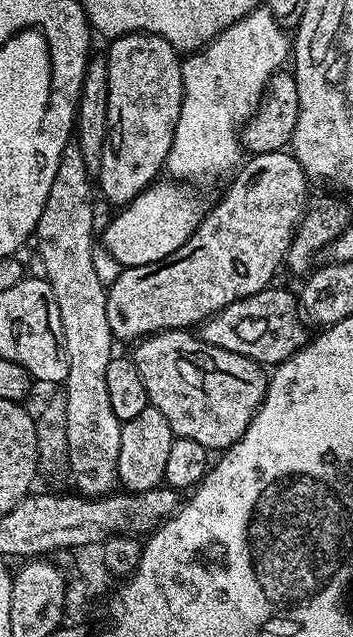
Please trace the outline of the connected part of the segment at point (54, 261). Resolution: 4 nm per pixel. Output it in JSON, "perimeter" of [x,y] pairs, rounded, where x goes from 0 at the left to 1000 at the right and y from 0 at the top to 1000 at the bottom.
{"perimeter":[[[198,226],[167,251],[167,265],[156,268],[156,284],[144,289],[144,301],[133,308],[133,320],[122,320],[122,339],[110,339],[110,352],[99,363],[99,381],[116,397],[116,411],[127,416],[122,435],[144,446],[156,458],[156,471],[167,477],[167,496],[178,509],[184,529],[184,557],[195,560],[195,582],[178,606],[190,628],[190,703],[195,705],[195,739],[207,757],[232,777],[280,782],[323,774],[334,761],[331,730],[337,728],[337,691],[346,664],[314,641],[314,628],[303,622],[303,571],[326,559],[326,532],[314,521],[314,509],[303,509],[300,444],[280,440],[280,427],[269,427],[263,396],[263,361],[269,363],[269,328],[263,330],[263,305],[269,311],[269,286],[258,281],[258,268],[241,256],[241,242],[227,228]]]}

